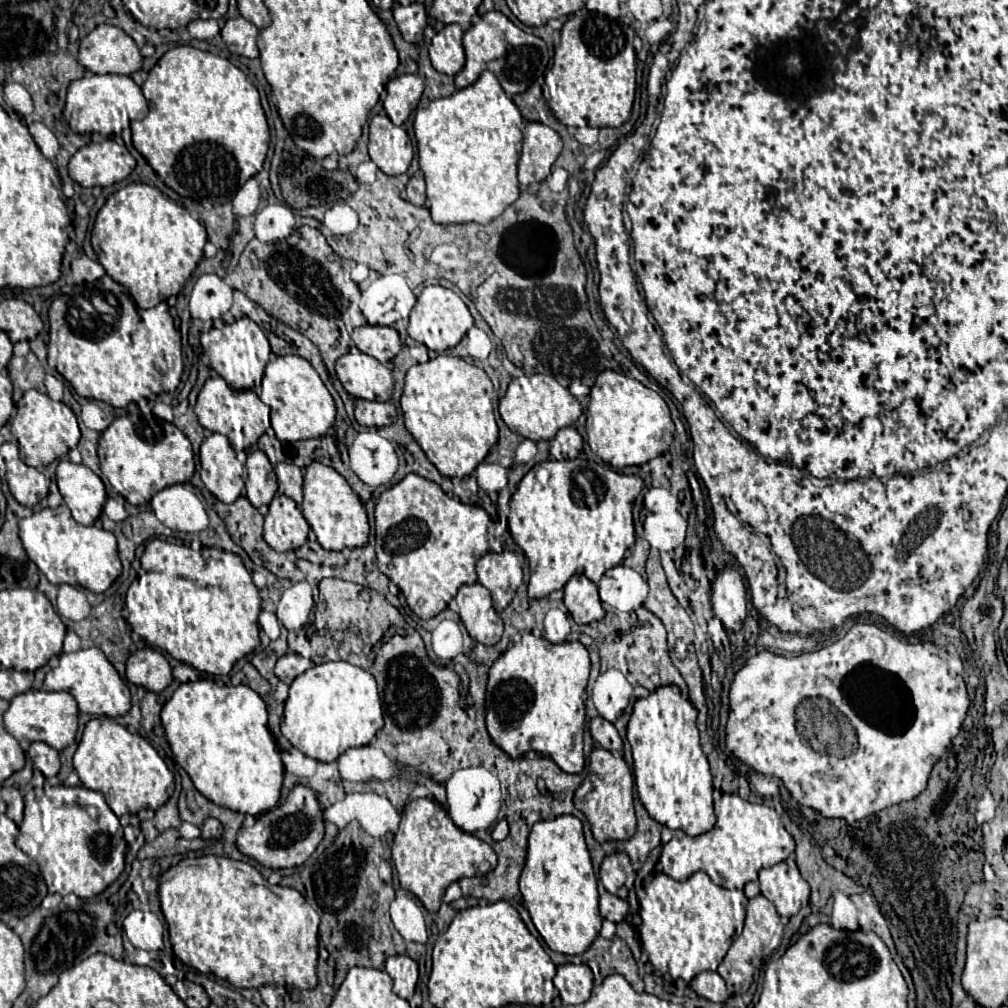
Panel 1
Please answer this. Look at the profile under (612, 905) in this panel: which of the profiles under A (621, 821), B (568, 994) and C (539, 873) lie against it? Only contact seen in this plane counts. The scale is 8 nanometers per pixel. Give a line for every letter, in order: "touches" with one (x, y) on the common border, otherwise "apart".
A: apart
B: apart
C: touches (598, 905)

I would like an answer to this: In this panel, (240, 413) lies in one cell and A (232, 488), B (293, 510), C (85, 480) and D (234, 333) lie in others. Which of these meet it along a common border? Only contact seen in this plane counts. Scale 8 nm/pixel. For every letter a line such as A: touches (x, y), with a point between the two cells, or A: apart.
A: touches (227, 439)
B: apart
C: apart
D: touches (231, 386)

